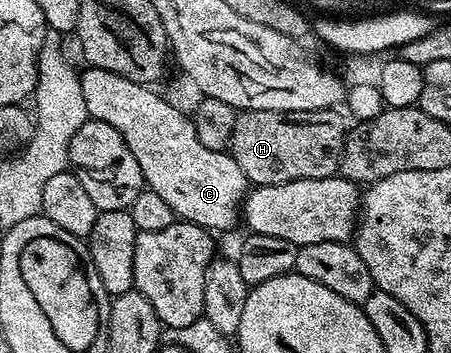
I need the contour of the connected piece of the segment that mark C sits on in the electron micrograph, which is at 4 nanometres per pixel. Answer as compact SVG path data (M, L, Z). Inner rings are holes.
M89 66L80 71L83 100L87 104L87 112L94 122L111 124L119 136L131 148L131 156L139 160L141 174L145 178L148 189L153 190L166 204L171 204L174 215L180 221L193 222L196 226L210 232L229 230L239 222L239 211L242 209L247 183L245 173L239 168L232 153L224 150L212 150L199 144L199 136L195 136L195 124L188 113L176 110L165 98L156 94L144 82L127 80L127 76L119 76L115 72L107 72L98 66Z

